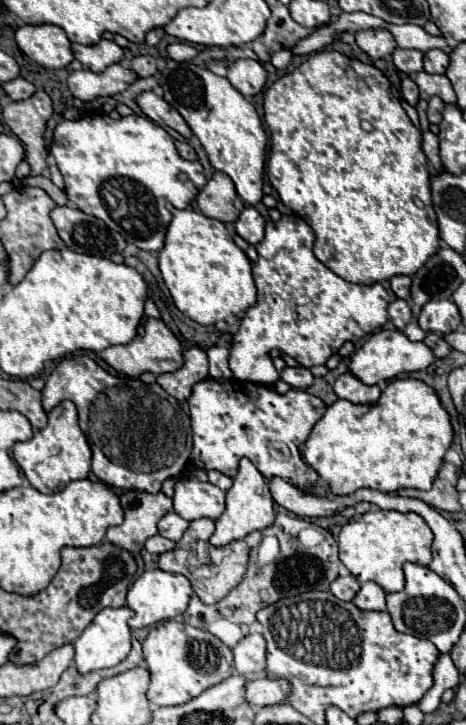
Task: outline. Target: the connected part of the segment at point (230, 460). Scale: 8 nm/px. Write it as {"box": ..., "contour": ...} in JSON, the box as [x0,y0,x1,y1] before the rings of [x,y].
{"box":[188,378,326,492],"contour":[[[236,378],[224,382],[202,380],[192,388],[188,406],[194,430],[194,448],[190,454],[192,466],[206,472],[218,470],[234,478],[240,458],[246,456],[266,480],[278,476],[294,488],[308,492],[316,486],[318,472],[302,460],[300,446],[312,430],[312,424],[326,412],[326,404],[318,396],[304,390],[278,394],[268,384],[252,384]]]}

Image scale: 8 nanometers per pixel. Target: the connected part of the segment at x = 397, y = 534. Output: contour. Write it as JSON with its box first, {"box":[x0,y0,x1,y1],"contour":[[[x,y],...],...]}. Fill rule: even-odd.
{"box":[340,510,432,592],"contour":[[[374,510],[366,512],[348,524],[342,526],[340,542],[340,560],[350,570],[350,574],[360,582],[376,582],[384,592],[400,592],[404,588],[404,562],[414,562],[428,566],[432,562],[432,530],[428,524],[414,512],[396,512],[396,510]]]}

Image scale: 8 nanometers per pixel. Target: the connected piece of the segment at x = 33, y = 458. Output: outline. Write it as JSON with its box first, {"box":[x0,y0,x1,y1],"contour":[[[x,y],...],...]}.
{"box":[14,400,90,494],"contour":[[[70,400],[60,402],[52,412],[48,412],[46,428],[38,430],[32,440],[14,444],[14,460],[26,474],[28,482],[42,494],[58,492],[68,482],[86,478],[90,474],[90,456],[90,446],[78,426],[76,406]]]}

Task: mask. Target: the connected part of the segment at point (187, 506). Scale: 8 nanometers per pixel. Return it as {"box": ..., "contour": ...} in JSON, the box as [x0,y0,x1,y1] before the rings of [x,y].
{"box":[174,480,226,522],"contour":[[[182,480],[174,488],[174,512],[192,522],[198,518],[220,518],[226,510],[226,494],[210,482]]]}

